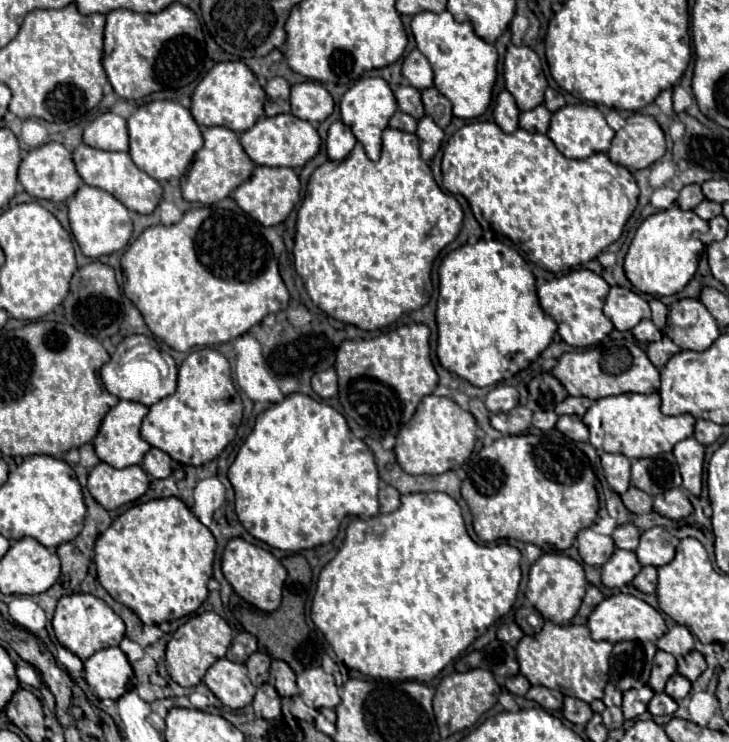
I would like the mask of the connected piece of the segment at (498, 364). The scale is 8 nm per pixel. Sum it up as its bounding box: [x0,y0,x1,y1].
[436,239,556,388]

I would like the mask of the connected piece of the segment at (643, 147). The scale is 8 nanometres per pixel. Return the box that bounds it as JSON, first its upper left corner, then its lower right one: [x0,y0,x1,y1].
[608,114,666,172]

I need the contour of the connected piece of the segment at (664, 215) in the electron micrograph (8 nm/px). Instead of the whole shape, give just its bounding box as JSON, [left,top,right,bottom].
[624,206,708,296]

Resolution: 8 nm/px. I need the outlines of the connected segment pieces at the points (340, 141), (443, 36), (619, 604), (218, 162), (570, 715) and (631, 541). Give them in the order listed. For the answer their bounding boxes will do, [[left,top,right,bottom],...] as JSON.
[[326,120,356,160],[410,10,496,120],[588,594,666,642],[180,126,254,204],[564,698,592,724],[612,524,640,550]]

